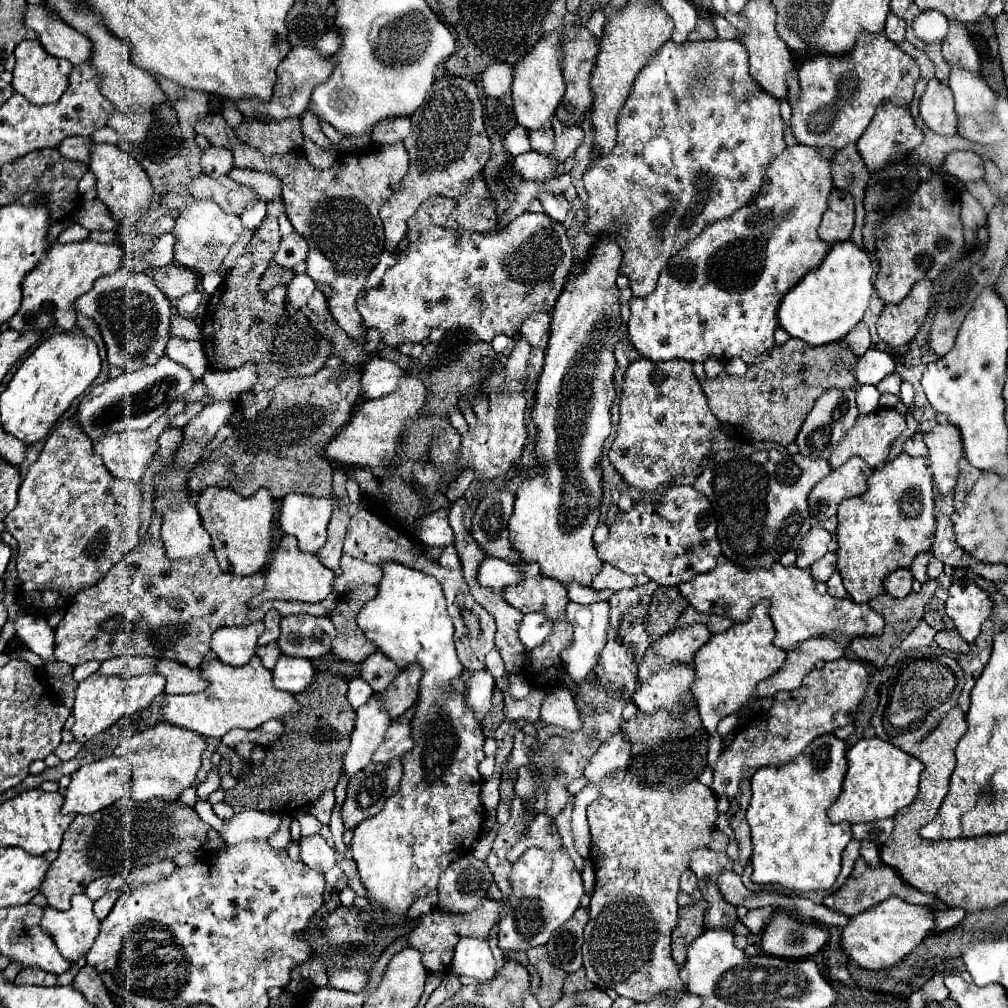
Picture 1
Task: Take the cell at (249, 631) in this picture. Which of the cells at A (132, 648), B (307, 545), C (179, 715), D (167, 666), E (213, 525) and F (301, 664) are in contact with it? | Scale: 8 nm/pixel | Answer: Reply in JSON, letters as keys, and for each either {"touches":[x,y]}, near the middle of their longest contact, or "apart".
{"A":{"touches":[226,626]},"B":"apart","C":{"touches":[233,665]},"D":"apart","E":"apart","F":"apart"}

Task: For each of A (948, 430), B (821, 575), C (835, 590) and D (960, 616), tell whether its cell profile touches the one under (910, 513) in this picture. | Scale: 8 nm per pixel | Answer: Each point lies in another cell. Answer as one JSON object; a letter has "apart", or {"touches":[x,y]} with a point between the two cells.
{"A":{"touches":[933,482]},"B":{"touches":[836,561]},"C":{"touches":[842,582]},"D":"apart"}

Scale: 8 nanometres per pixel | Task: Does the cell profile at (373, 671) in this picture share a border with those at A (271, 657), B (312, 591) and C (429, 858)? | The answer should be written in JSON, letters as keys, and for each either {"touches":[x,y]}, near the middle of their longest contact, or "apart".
{"A":"apart","B":"apart","C":{"touches":[389,658]}}

